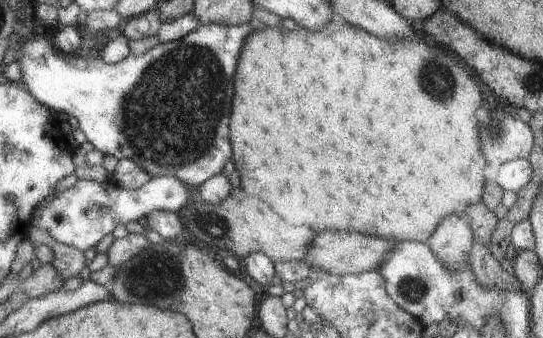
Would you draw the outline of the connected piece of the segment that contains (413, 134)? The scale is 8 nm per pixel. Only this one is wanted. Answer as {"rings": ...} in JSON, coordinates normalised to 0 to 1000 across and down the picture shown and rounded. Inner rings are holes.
{"rings":[[[470,59],[466,74],[466,92],[453,112],[446,151],[442,151],[442,175],[438,175],[438,192],[435,192],[435,216],[431,216],[431,287],[427,287],[427,317],[424,317],[424,370],[420,370],[420,405],[424,405],[424,429],[427,429],[427,476],[431,476],[431,494],[442,518],[442,553],[453,565],[453,571],[468,571],[468,583],[479,589],[479,601],[468,601],[475,630],[490,630],[490,636],[508,636],[512,648],[519,648],[519,660],[534,660],[534,672],[541,666],[560,666],[567,672],[567,683],[611,683],[611,678],[648,678],[648,683],[659,683],[659,689],[670,689],[670,695],[689,695],[689,701],[711,701],[711,707],[729,707],[729,713],[770,713],[770,719],[785,719],[785,710],[796,695],[796,683],[805,675],[805,666],[821,642],[821,636],[843,636],[843,630],[855,630],[856,618],[869,604],[878,604],[886,595],[890,574],[890,553],[893,544],[891,521],[888,521],[888,494],[891,494],[891,464],[884,453],[884,417],[880,417],[880,358],[873,346],[873,328],[884,317],[884,275],[880,275],[880,254],[866,234],[866,222],[843,198],[842,172],[825,157],[810,136],[799,139],[799,133],[783,133],[770,115],[762,118],[737,118],[729,127],[711,127],[703,115],[692,115],[692,107],[678,104],[669,86],[656,86],[641,68],[630,68],[630,86],[622,68],[604,68],[604,80],[593,80],[589,92],[582,98],[571,98],[567,89],[554,83],[552,77],[538,89],[523,89],[519,83],[494,83],[486,80],[479,62]],[[494,139],[497,139],[497,157],[501,157],[501,139],[505,139],[505,169],[490,169],[494,157]],[[648,506],[663,506],[663,530],[659,541],[645,541],[645,518],[652,518]]]}

